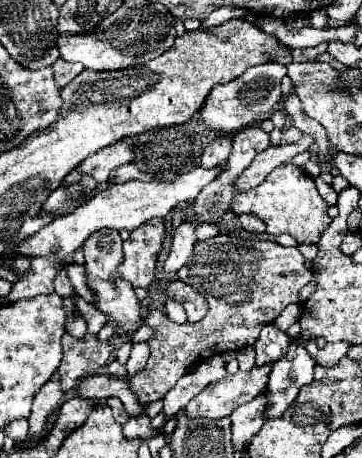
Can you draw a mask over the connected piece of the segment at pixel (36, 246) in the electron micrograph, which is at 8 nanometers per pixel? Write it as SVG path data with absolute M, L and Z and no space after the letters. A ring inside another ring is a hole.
M194 167L192 171L180 175L172 183L168 183L168 181L162 181L162 183L128 181L124 185L112 185L106 191L98 193L92 201L78 207L74 213L64 215L64 217L56 217L50 225L42 227L36 235L22 241L20 243L20 253L28 253L30 257L60 257L60 261L68 259L76 249L82 247L82 243L92 233L96 233L100 229L116 229L116 231L128 229L128 231L134 231L142 223L150 221L152 217L166 217L178 203L196 199L200 189L204 185L208 185L212 179L216 179L220 175L220 171L222 171L220 167L218 169Z

